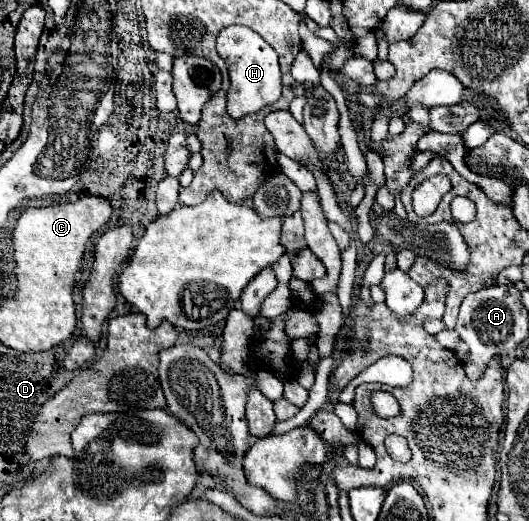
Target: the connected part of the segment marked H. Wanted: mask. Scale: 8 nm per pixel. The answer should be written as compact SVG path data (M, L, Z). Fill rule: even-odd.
M241 25L225 27L217 37L217 53L225 59L231 77L231 87L227 93L227 111L233 119L257 113L281 97L281 71L277 53L255 31Z

